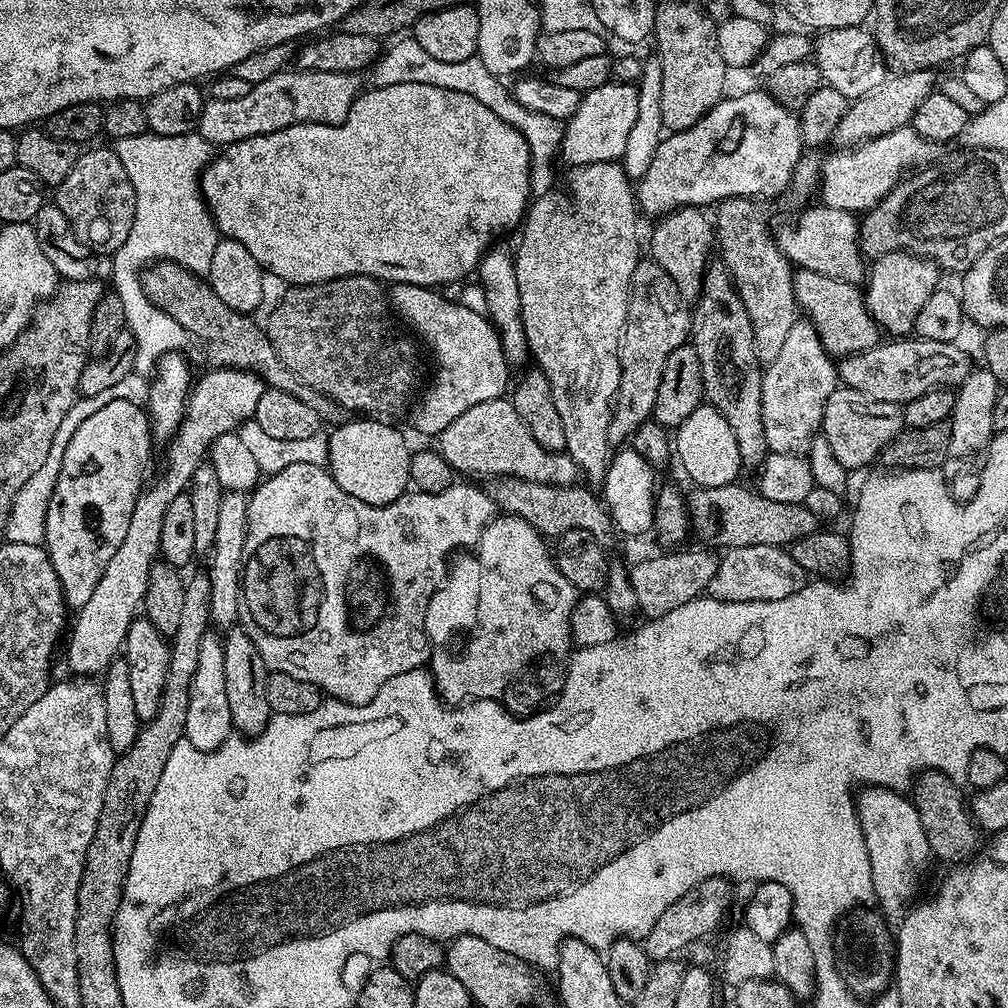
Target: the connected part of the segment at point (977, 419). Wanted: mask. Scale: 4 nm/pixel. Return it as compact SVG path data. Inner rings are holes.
M983 366L973 367L968 377L955 389L956 401L950 417L950 447L942 465L944 484L954 499L961 502L974 498L980 485L980 475L986 466L988 448L992 444L994 402L998 382Z

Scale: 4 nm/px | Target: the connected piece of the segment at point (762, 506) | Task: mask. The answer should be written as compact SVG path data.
M743 483L727 484L726 486L714 486L713 488L695 489L693 496L689 495L686 507L690 517L690 528L697 536L699 543L704 546L716 546L721 544L721 549L741 548L742 546L791 546L796 541L806 538L806 534L814 534L821 527L821 520L810 510L806 510L804 504L787 504L786 502L770 502L770 498L761 496L759 491L743 488Z

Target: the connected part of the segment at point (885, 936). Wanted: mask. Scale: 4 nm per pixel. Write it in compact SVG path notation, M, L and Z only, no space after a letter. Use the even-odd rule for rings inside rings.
M856 910L839 925L834 936L836 966L844 985L858 997L875 998L893 983L896 971L894 936L879 911ZM888 928L889 932L888 932Z

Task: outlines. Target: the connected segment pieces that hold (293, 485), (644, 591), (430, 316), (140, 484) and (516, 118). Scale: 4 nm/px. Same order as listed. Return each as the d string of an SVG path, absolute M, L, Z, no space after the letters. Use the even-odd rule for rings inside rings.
M294 462L294 466L286 466L286 470L278 470L252 489L248 496L248 529L246 530L246 546L244 547L244 569L240 572L240 618L239 623L245 632L250 634L254 646L262 654L266 666L273 672L291 674L293 678L302 678L302 682L314 682L321 693L331 699L341 700L347 704L365 704L370 702L398 674L406 674L406 670L425 667L430 660L430 641L424 633L426 606L430 598L440 588L450 567L450 557L457 550L471 549L480 540L484 527L497 515L498 505L483 487L475 488L475 483L452 483L442 494L426 494L409 490L394 502L374 506L364 504L358 498L346 494L334 482L332 473L327 467L310 462Z
M695 546L696 548L692 548L689 550L689 552L680 552L684 550L672 550L669 552L672 552L669 554L669 556L652 556L649 558L649 560L640 560L637 562L636 565L631 565L630 573L631 573L631 581L634 588L634 594L637 595L637 606L638 610L641 613L645 613L645 617L648 617L649 619L656 619L660 617L662 614L669 613L670 610L678 610L678 606L682 606L683 604L689 604L692 600L696 599L697 596L703 596L705 593L707 593L708 590L708 583L712 581L714 578L714 574L716 573L716 565L718 563L718 556L717 553L712 553L715 551L712 550L705 550L703 547Z
M392 284L390 288L391 307L395 311L397 308L404 315L405 322L420 331L440 367L436 372L436 384L430 385L420 405L418 400L411 409L413 426L422 435L432 438L439 437L440 432L446 430L458 414L466 414L470 406L499 400L510 388L510 365L502 350L500 333L491 320L483 311L475 312L464 304L455 304L436 292L439 291L435 287L422 284Z
M126 401L108 403L102 410L87 418L86 422L82 422L82 426L70 438L62 466L58 470L58 482L46 510L43 547L48 549L48 557L56 571L59 591L63 599L64 596L68 599L72 610L80 609L90 599L90 594L94 594L94 586L98 586L110 558L114 558L118 546L122 546L126 538L135 500L146 484L144 467L148 464L152 444L154 445L154 437L147 411Z
M404 38L393 39L389 43L393 44L389 48L387 45L386 51L372 66L370 70L371 87L381 88L382 86L398 86L406 82L414 82L426 86L438 86L451 92L461 92L470 98L476 98L482 106L486 106L494 114L498 114L498 118L502 118L524 135L532 155L533 169L548 168L552 164L552 159L557 159L560 143L564 141L565 125L546 114L526 110L526 106L519 104L516 97L506 87L505 81L501 77L490 74L490 70L486 70L486 66L482 66L479 56L466 58L466 62L441 62L438 58L433 58L431 54L426 54L426 50L422 50L422 46L418 46L416 40L400 39Z

